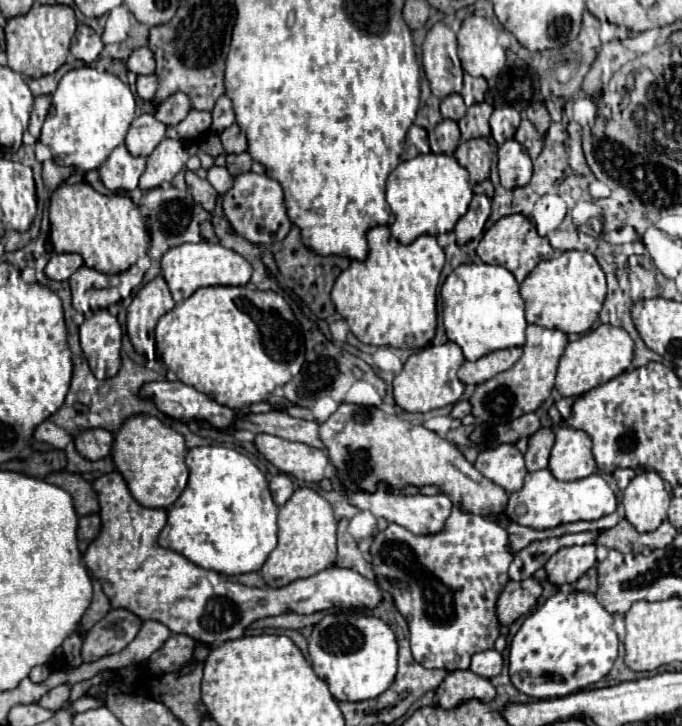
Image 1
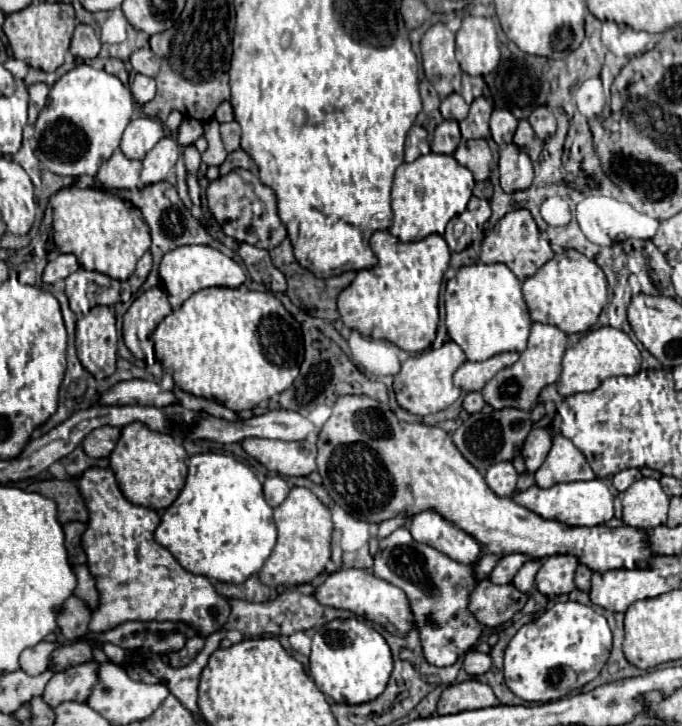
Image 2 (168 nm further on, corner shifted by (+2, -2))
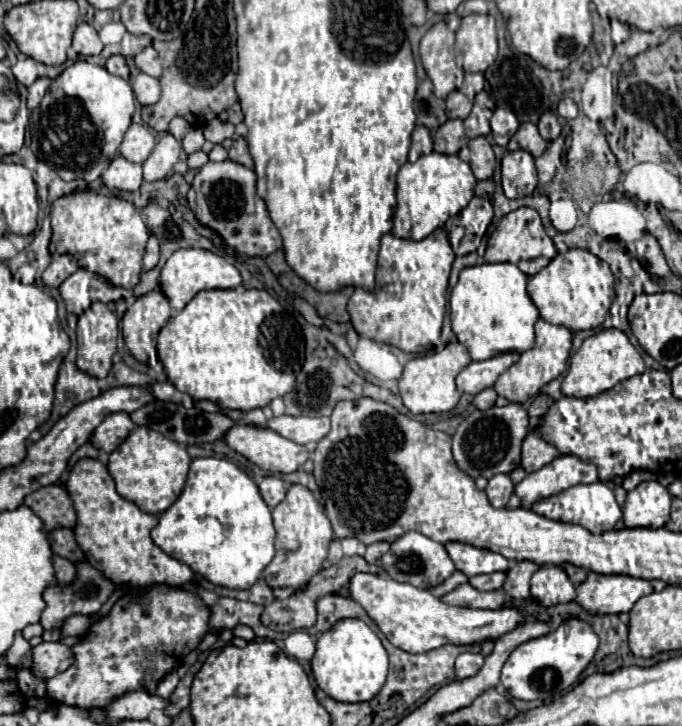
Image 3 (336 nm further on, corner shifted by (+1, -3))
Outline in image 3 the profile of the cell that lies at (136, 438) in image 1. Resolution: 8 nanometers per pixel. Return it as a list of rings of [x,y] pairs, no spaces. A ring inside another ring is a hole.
[[[136,426],[132,434],[110,454],[108,472],[114,478],[116,490],[122,498],[134,502],[142,512],[160,514],[168,510],[180,496],[188,466],[190,456],[184,446],[148,426]]]

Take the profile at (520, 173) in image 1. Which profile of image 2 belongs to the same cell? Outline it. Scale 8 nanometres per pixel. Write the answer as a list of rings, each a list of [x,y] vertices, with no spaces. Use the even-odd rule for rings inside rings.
[[[509,143],[505,149],[499,151],[499,179],[505,193],[527,189],[533,181],[531,175],[531,161],[523,149],[519,149],[515,143]]]

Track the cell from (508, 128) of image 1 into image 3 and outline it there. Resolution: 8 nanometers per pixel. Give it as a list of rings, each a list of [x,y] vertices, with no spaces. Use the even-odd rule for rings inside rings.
[[[496,108],[494,116],[490,118],[490,126],[492,126],[492,136],[494,136],[496,144],[506,146],[520,124],[518,124],[518,118],[512,114],[512,110]]]

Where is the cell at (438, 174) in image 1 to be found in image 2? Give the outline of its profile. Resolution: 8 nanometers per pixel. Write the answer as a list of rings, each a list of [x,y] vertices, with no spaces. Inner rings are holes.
[[[427,153],[413,163],[401,163],[395,171],[391,189],[393,225],[389,233],[405,243],[419,241],[431,233],[443,235],[447,223],[465,211],[473,185],[475,179],[471,171],[461,167],[451,155]]]

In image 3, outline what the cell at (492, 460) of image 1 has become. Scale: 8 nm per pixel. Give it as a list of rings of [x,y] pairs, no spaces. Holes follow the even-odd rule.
[[[496,474],[494,478],[488,480],[486,486],[486,496],[494,508],[504,508],[514,492],[514,484],[508,474]]]

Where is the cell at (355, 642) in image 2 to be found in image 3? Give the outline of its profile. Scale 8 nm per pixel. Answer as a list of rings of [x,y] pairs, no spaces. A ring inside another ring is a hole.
[[[340,620],[336,622],[330,630],[326,630],[318,642],[316,642],[316,654],[312,658],[312,674],[320,690],[324,690],[326,696],[338,700],[338,702],[364,702],[372,700],[380,688],[386,682],[386,672],[388,672],[388,654],[380,642],[380,638],[370,630],[368,624],[362,620]]]

